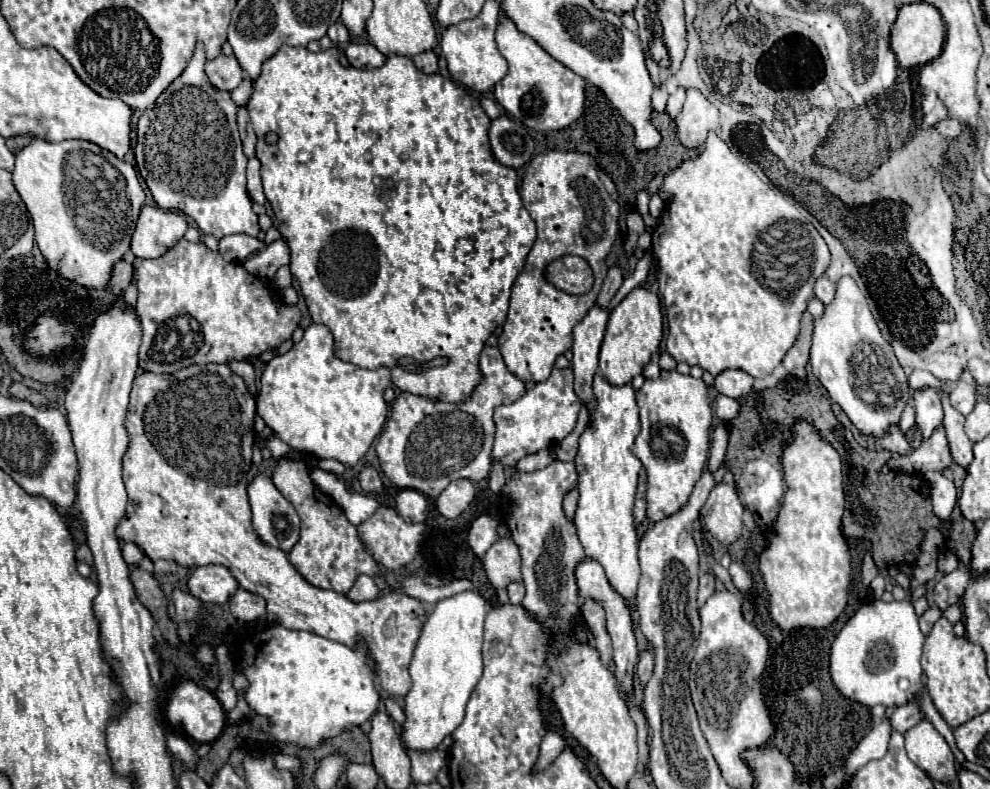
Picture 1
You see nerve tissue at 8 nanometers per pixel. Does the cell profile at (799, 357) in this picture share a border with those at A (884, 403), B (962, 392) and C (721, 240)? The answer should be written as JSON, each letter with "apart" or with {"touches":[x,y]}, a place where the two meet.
{"A":{"touches":[810,342]},"B":"apart","C":{"touches":[796,337]}}

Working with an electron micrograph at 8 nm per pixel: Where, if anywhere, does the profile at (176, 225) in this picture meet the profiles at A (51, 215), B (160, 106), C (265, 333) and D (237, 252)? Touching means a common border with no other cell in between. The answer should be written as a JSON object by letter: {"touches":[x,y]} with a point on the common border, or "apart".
{"A":{"touches":[135,228]},"B":{"touches":[173,209]},"C":{"touches":[160,255]},"D":"apart"}

